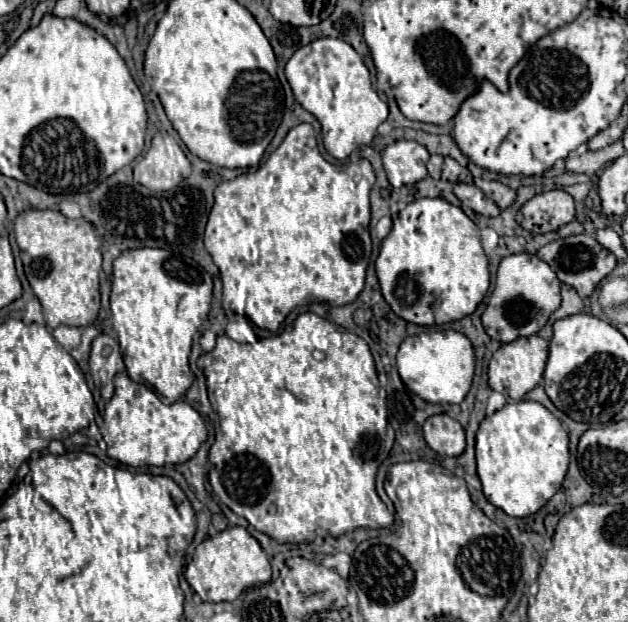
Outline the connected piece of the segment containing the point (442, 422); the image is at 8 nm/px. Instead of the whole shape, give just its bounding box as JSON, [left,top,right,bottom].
[423,414,465,456]

